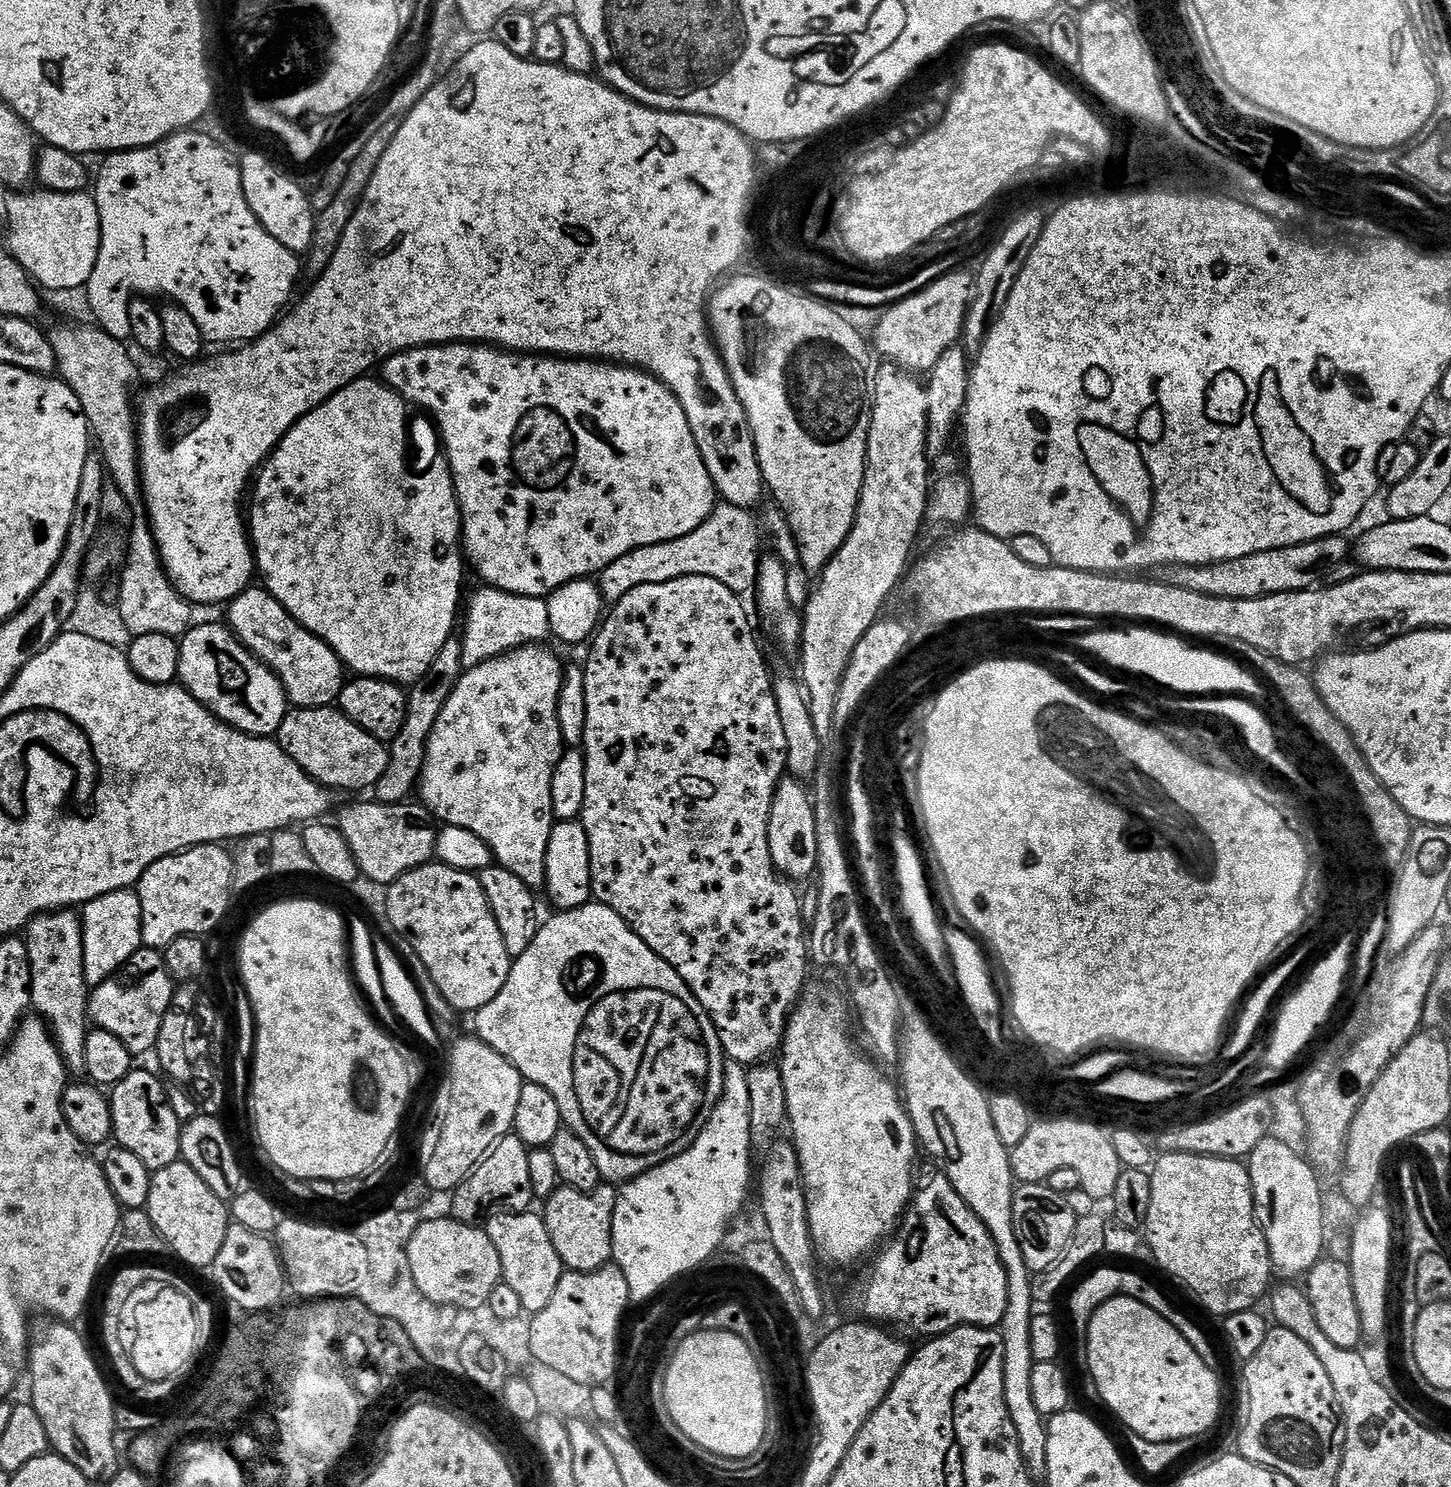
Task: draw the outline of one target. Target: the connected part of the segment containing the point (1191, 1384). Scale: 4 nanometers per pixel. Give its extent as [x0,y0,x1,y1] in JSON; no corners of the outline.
[1086,1296,1220,1442]

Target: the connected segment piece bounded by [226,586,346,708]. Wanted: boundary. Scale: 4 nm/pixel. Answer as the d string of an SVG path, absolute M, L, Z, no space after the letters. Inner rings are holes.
M250 586L240 592L227 605L226 611L226 623L232 633L279 678L289 705L326 708L339 701L346 683L346 669L338 654L322 642L322 638L302 627L263 587Z

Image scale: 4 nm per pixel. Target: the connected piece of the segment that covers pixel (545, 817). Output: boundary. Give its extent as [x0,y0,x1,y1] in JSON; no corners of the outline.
[418,643,566,890]

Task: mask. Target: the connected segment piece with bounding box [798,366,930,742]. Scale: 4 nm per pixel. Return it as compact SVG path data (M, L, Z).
M884 366L880 373L875 373L874 379L870 384L870 403L872 405L872 421L870 422L870 430L868 431L868 464L864 467L864 481L862 482L862 494L858 502L858 510L854 518L854 526L850 530L850 534L846 538L846 542L838 551L836 556L825 566L823 572L819 573L818 580L820 585L816 588L816 593L808 600L804 612L802 608L802 643L799 645L800 652L800 672L802 677L802 687L808 698L808 709L810 710L810 718L814 718L814 730L818 732L818 738L824 742L828 740L832 728L837 727L836 722L836 699L838 698L838 690L840 683L846 672L846 666L850 662L850 658L854 654L854 646L858 646L858 642L862 642L862 634L866 634L866 630L870 630L870 626L874 626L877 620L881 619L882 612L880 607L888 600L888 595L896 588L896 583L901 583L905 577L906 567L909 565L910 559L908 555L912 552L912 543L916 540L916 535L920 532L920 523L923 525L926 520L928 511L928 493L930 484L930 475L928 476L928 455L930 449L928 447L928 389L923 383L916 384L917 377L913 373L905 372L902 368L895 366Z

